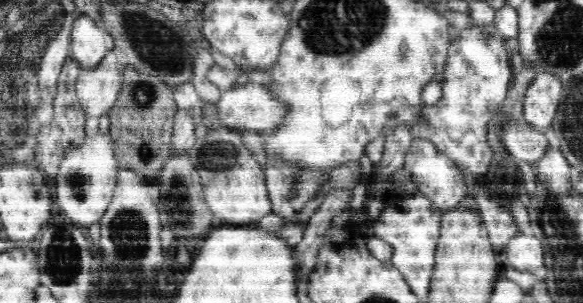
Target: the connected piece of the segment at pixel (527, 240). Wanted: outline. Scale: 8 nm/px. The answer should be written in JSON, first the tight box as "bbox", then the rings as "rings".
{"bbox":[506,234,543,274],"rings":[[[517,234],[506,245],[509,264],[517,271],[531,271],[535,274],[537,269],[543,268],[543,253],[541,244],[533,235]]]}

